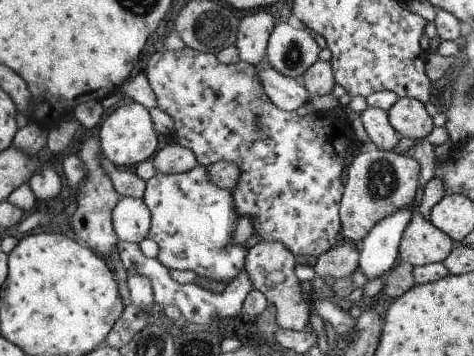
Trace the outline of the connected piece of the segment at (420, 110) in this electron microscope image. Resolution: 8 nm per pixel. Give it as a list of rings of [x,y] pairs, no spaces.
[[[398,98],[397,102],[387,111],[390,125],[402,138],[411,140],[424,139],[435,128],[424,104],[416,98]]]

